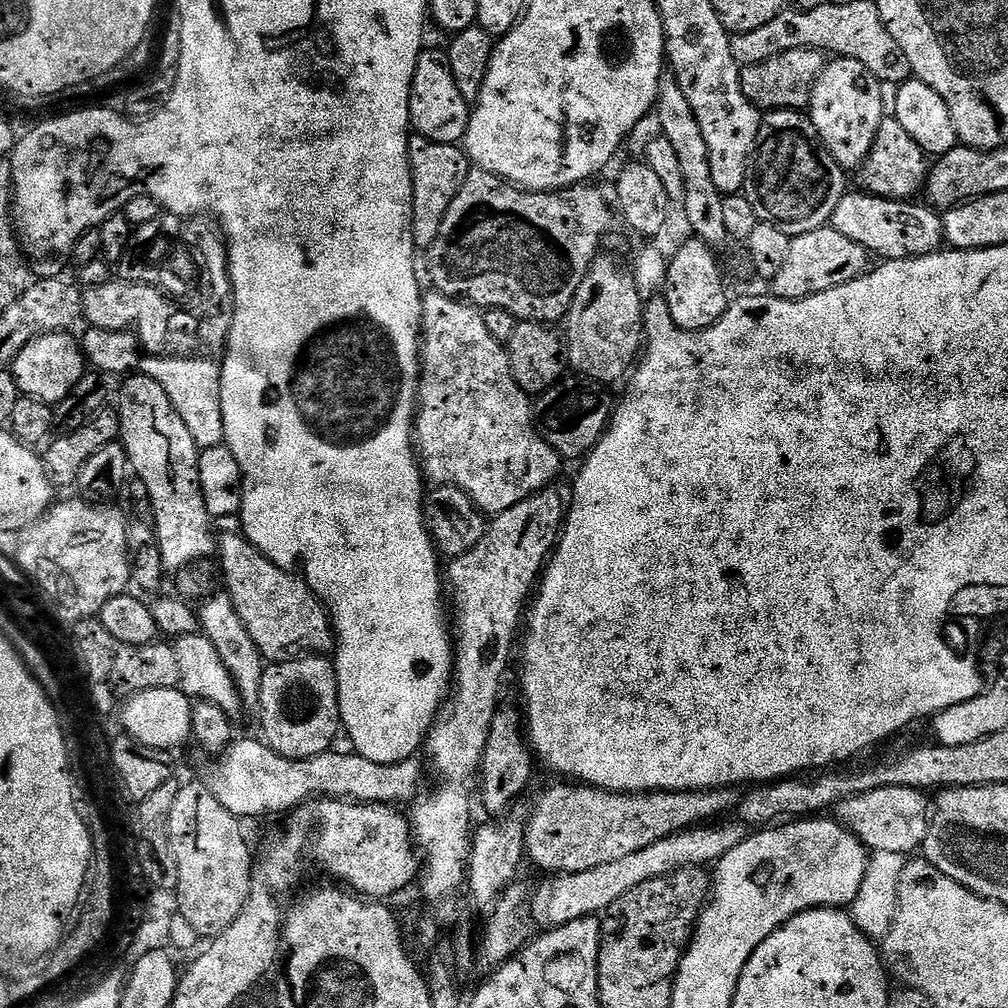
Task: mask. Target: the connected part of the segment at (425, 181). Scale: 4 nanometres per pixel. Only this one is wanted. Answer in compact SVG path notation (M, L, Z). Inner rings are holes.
M409 135L408 157L412 171L414 186L414 206L412 207L412 233L417 249L427 250L438 238L438 230L442 230L442 222L446 218L446 210L450 210L450 202L462 190L470 171L468 153L463 147L442 142L430 142L430 138Z

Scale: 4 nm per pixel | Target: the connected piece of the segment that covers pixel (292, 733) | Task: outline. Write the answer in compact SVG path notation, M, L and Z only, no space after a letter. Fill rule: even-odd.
M305 654L295 660L282 660L267 665L262 674L260 686L260 728L262 739L268 747L274 749L291 760L314 758L318 754L329 751L336 740L336 735L341 735L340 722L340 695L336 670L331 659L320 654Z

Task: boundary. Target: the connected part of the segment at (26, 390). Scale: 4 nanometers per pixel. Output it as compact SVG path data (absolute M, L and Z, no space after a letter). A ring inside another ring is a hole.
M67 331L48 332L35 337L10 365L12 377L21 396L29 396L41 400L43 404L58 405L71 391L78 386L78 382L86 375L86 361L83 347Z

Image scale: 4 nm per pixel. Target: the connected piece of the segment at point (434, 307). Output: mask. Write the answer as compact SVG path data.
M435 290L424 292L422 302L422 322L420 323L420 391L416 405L416 418L414 421L414 447L418 453L420 467L426 473L427 479L436 486L455 486L461 488L481 512L485 514L499 514L510 510L510 506L518 506L535 492L543 492L548 484L560 472L562 458L540 436L534 419L534 404L529 393L522 391L514 374L508 365L508 354L505 345L499 344L486 330L484 312L481 309L462 300L454 300L451 296L444 296Z

